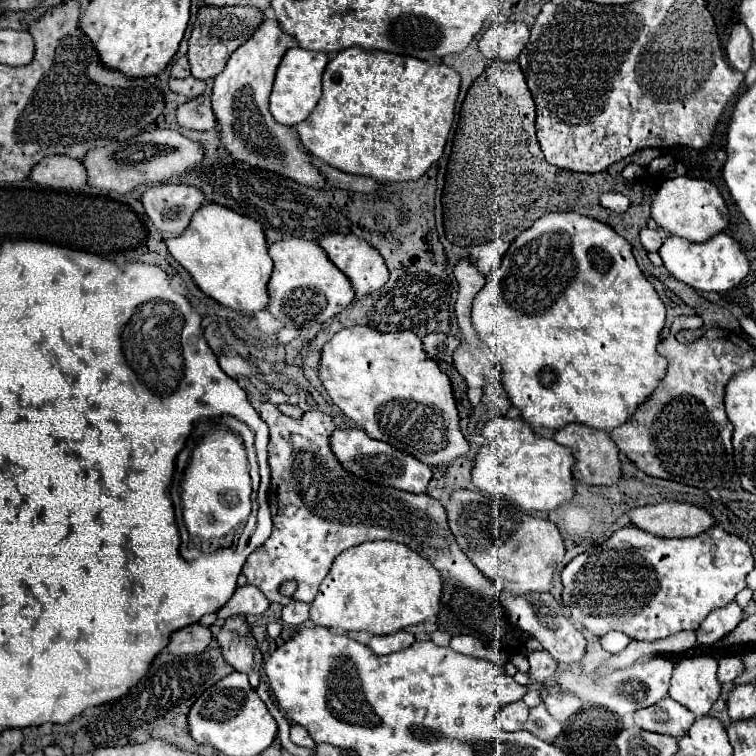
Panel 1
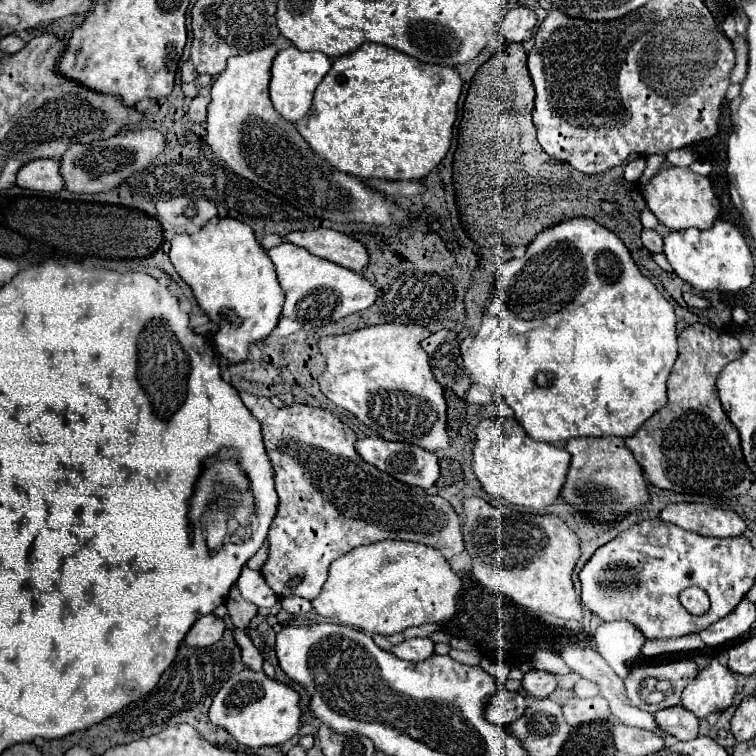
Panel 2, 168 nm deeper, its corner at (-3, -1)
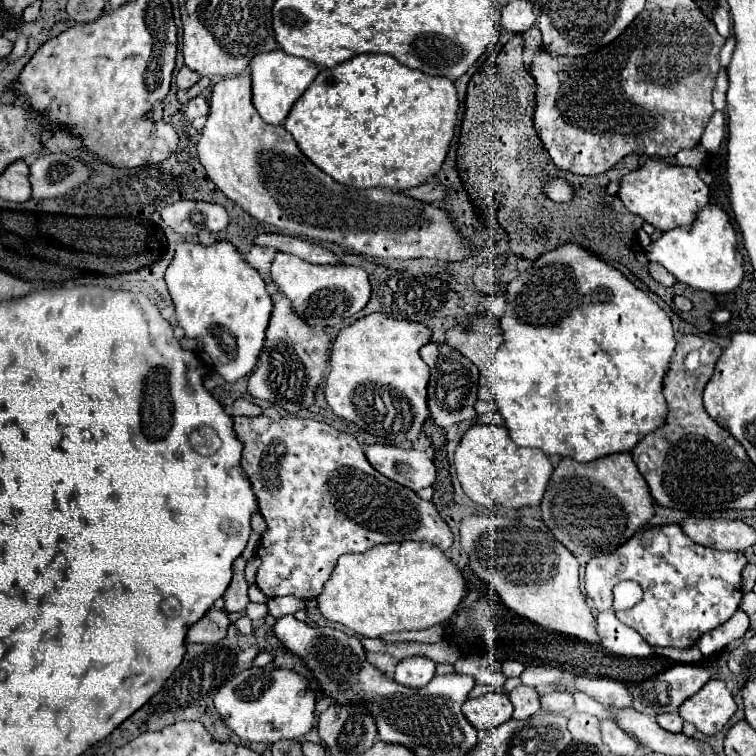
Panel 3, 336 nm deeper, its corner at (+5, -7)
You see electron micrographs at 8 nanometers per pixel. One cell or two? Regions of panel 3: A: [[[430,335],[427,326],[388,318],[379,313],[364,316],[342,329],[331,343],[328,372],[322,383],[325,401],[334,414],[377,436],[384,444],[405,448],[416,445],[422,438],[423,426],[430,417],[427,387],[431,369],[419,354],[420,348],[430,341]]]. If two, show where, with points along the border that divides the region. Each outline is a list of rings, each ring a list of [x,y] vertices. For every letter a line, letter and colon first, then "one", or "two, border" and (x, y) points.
A: one

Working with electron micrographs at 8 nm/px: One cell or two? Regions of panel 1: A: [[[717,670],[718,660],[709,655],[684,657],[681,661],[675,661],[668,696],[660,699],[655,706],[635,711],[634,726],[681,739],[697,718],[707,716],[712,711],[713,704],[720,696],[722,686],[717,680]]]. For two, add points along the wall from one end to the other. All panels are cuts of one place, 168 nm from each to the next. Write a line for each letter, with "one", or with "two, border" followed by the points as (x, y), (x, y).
A: two, border (668, 696), (680, 702), (697, 717)

